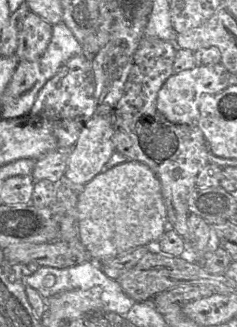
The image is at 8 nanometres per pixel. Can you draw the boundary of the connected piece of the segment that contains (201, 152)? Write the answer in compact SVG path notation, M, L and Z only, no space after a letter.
M143 36L134 54L123 96L113 110L113 131L116 151L129 160L144 163L158 177L168 226L183 238L188 252L188 247L192 246L192 233L187 223L187 198L196 187L198 173L209 163L210 150L198 125L173 123L157 109L158 92L174 74L177 49L172 42Z

